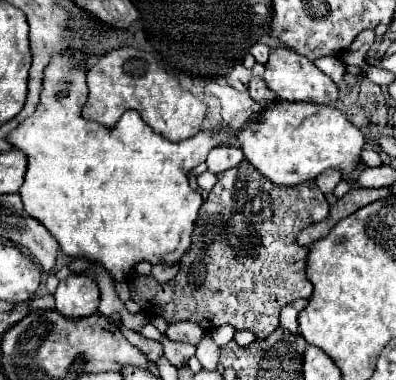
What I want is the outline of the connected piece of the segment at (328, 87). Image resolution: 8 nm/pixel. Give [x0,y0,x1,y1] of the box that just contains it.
[262,46,338,106]

